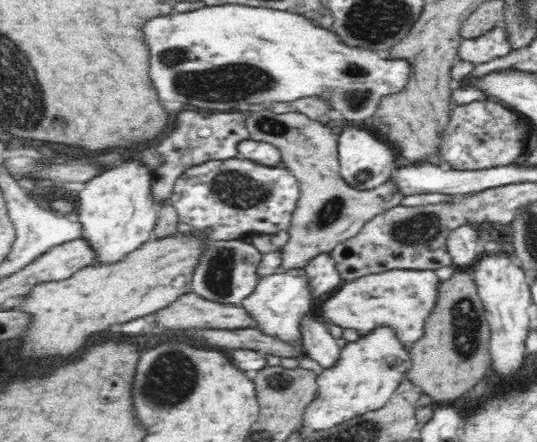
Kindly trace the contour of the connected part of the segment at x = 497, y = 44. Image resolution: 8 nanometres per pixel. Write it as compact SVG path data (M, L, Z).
M503 24L480 37L463 39L459 45L457 59L470 62L475 66L509 54L510 42L502 26Z

